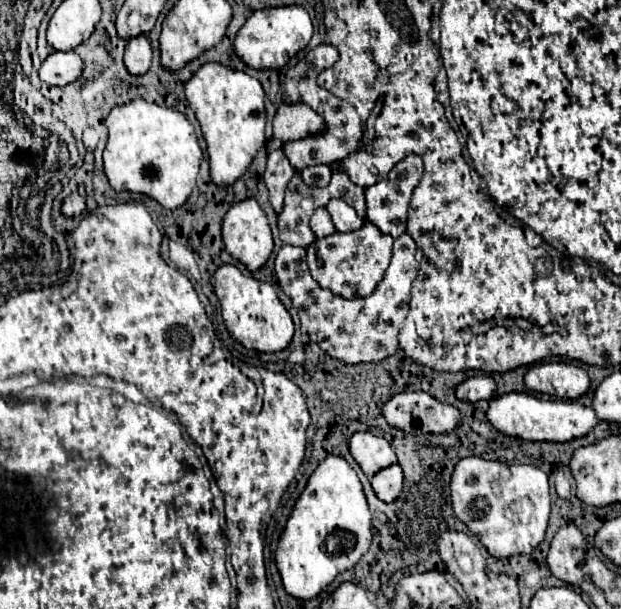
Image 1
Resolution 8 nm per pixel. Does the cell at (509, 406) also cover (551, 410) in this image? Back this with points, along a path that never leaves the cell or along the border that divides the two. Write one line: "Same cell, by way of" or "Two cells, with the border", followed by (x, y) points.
Same cell, by way of (510, 403)

